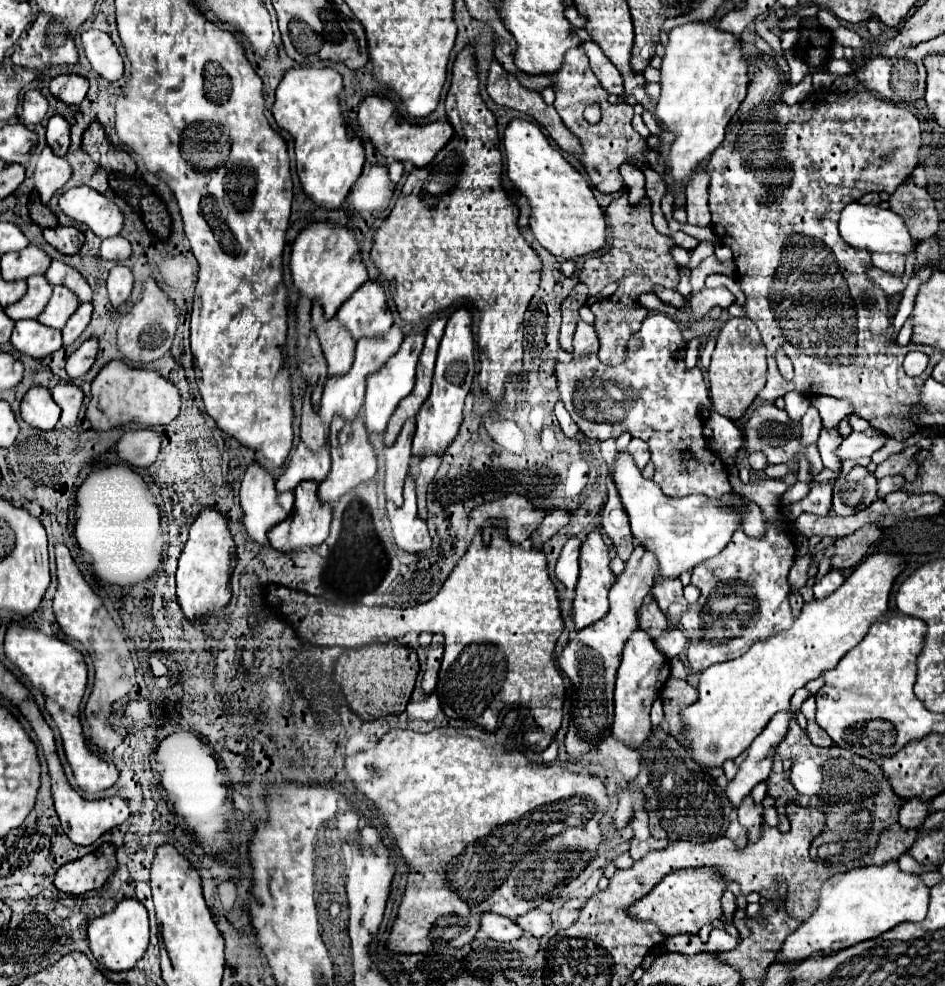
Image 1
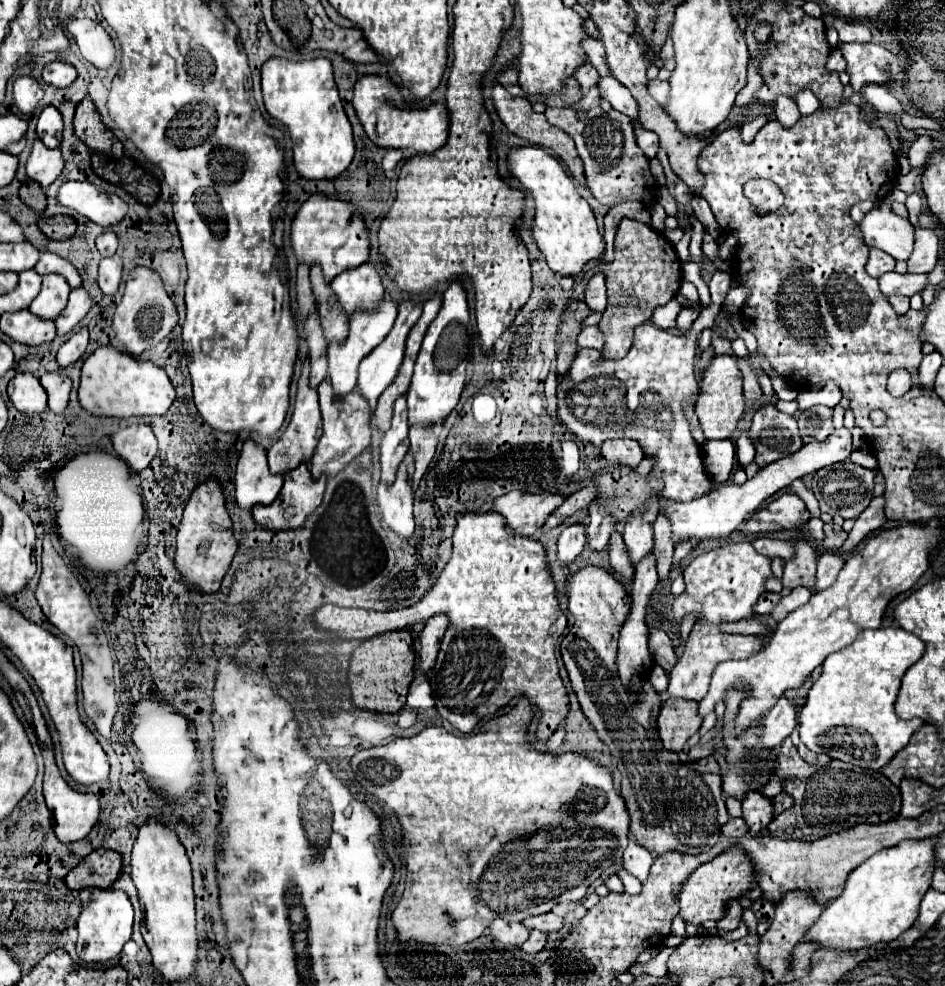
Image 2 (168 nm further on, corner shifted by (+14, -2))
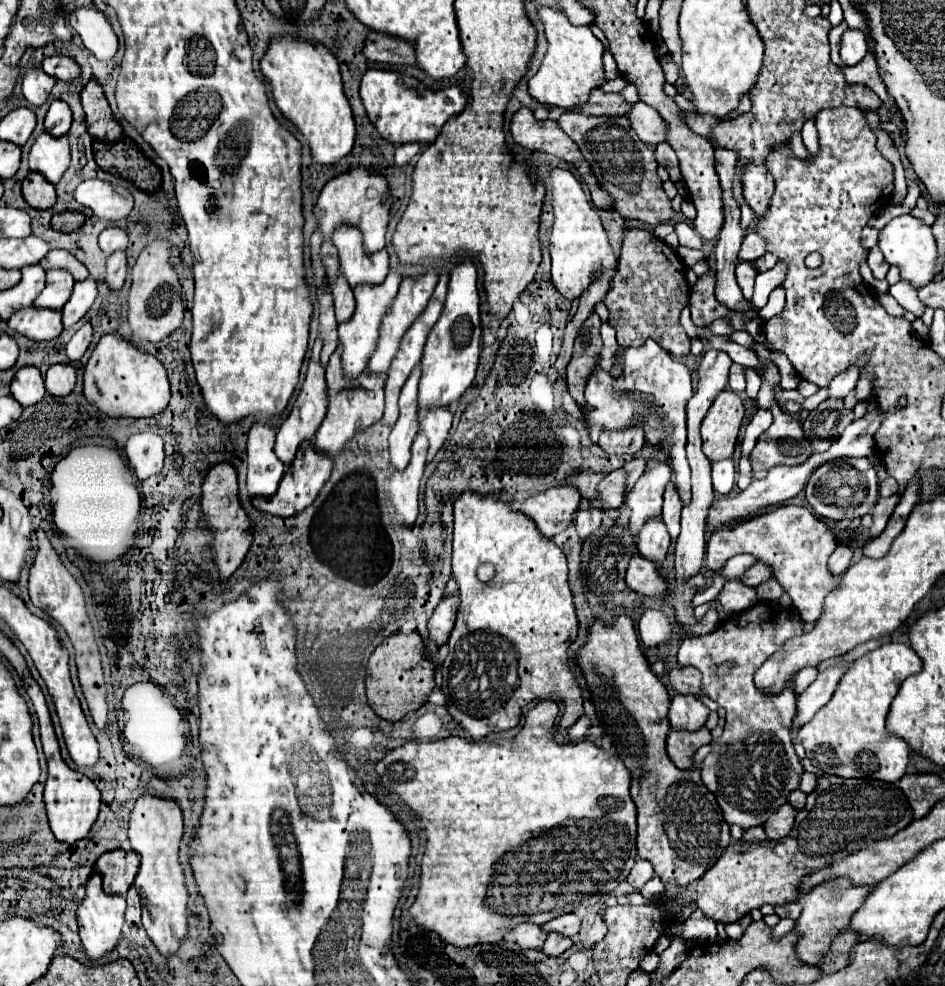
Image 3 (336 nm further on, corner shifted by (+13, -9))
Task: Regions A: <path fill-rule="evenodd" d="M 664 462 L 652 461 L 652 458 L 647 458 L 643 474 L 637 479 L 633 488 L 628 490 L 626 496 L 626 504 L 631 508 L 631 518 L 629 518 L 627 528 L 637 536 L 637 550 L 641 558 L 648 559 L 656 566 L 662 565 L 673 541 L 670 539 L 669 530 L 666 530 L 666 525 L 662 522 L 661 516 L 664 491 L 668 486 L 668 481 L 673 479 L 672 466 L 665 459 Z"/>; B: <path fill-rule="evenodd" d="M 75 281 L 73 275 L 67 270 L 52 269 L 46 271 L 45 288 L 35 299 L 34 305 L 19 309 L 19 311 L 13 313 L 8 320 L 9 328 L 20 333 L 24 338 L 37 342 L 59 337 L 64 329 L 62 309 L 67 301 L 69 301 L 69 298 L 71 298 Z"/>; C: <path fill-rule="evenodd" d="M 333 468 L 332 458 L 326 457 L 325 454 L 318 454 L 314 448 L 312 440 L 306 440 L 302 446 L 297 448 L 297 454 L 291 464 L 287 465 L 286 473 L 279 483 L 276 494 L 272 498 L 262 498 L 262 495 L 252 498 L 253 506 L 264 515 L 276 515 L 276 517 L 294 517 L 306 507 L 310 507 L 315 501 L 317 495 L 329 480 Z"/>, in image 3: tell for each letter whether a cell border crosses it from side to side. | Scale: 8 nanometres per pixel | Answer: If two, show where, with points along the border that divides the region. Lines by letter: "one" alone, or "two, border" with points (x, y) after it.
A: two, border (660, 515), (658, 513), (650, 517), (637, 535)
B: two, border (33, 306), (47, 309), (61, 310)
C: one

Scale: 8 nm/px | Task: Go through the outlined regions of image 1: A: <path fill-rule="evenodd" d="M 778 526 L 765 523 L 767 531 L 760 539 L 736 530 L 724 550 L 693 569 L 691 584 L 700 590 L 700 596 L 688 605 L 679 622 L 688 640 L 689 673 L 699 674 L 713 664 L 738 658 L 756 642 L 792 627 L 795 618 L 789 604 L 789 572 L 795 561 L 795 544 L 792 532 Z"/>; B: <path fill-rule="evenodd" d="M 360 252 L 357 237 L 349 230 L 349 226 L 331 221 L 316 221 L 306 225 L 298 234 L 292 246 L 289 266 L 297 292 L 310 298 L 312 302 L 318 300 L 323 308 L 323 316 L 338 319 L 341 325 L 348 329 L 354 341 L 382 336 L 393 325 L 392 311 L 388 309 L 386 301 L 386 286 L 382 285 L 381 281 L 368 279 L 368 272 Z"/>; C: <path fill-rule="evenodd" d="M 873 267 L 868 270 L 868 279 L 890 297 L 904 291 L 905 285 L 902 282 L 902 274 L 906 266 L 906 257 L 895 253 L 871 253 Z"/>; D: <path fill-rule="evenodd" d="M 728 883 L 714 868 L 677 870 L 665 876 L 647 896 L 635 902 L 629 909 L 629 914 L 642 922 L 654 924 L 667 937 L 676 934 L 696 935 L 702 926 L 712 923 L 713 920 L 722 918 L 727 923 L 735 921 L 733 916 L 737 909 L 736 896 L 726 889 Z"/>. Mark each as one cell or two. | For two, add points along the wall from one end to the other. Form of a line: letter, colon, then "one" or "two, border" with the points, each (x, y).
A: one
B: two, border (368, 280), (364, 281), (339, 306), (335, 316)
C: two, border (873, 267), (879, 267), (901, 276)
D: two, border (727, 891), (720, 899), (722, 917)

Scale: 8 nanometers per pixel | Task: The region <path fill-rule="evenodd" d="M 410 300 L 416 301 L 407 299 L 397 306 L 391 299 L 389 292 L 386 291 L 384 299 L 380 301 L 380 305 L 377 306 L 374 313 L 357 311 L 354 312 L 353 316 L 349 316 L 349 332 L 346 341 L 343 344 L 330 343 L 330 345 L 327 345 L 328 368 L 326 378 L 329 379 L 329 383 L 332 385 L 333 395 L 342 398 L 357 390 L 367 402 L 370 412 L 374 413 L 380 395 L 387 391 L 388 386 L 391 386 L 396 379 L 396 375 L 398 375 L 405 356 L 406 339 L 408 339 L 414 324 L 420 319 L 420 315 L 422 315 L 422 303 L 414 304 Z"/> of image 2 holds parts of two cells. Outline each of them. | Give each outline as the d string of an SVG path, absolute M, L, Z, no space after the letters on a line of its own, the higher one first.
M388 291L384 299L380 301L377 310L374 313L357 311L353 316L349 316L349 332L346 341L343 344L330 343L327 345L327 379L333 388L333 395L337 398L350 395L357 389L358 368L360 362L374 350L379 347L380 342L388 336L388 333L394 327L397 318L398 306L391 299Z
M407 299L399 304L394 327L390 330L388 336L380 342L379 347L374 348L359 364L356 390L367 402L371 413L374 413L380 395L382 395L384 391L387 391L388 386L391 386L392 382L396 379L396 375L398 375L405 356L406 339L408 339L408 335L410 335L414 324L418 322L420 315L422 315L422 303L414 304L414 302L410 302L410 300L416 301L414 299Z

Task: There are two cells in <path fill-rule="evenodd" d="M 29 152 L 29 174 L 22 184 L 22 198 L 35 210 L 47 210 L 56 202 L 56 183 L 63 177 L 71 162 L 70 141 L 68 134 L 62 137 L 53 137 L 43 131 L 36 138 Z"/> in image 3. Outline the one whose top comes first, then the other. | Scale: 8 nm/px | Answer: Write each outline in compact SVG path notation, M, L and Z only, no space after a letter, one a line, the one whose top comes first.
M43 131L32 146L28 156L30 171L43 174L47 181L56 186L71 162L68 134L53 137L47 131Z
M30 171L22 184L22 198L35 210L47 210L56 202L56 186L43 174Z

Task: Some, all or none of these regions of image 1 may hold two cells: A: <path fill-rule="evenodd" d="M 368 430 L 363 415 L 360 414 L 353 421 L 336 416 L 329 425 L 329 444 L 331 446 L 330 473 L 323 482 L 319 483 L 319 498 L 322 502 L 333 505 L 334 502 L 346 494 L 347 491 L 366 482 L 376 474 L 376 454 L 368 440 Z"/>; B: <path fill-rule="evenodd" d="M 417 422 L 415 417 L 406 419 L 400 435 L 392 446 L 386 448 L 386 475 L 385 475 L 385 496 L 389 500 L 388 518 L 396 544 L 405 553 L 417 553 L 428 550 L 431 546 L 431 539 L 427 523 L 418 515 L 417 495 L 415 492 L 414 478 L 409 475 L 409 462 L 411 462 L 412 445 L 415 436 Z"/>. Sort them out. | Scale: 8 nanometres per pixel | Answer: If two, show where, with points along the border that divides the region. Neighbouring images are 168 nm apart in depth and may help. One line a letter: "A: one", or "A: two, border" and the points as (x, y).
A: one
B: two, border (408, 474), (404, 478), (402, 487), (402, 502), (396, 505), (389, 501)

